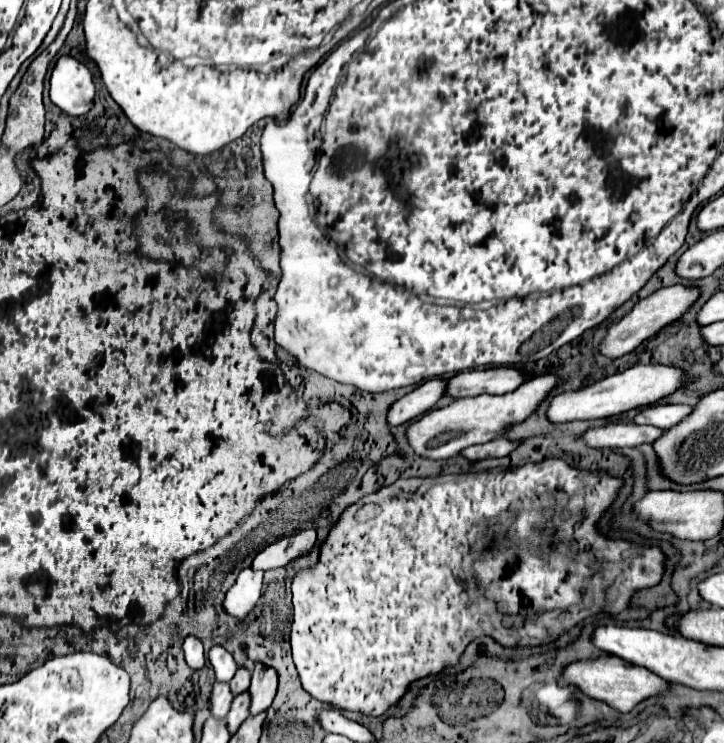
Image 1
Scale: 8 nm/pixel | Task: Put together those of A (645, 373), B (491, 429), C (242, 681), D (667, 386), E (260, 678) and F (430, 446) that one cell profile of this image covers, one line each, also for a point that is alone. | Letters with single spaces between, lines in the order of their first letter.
A D
B F
C
E

